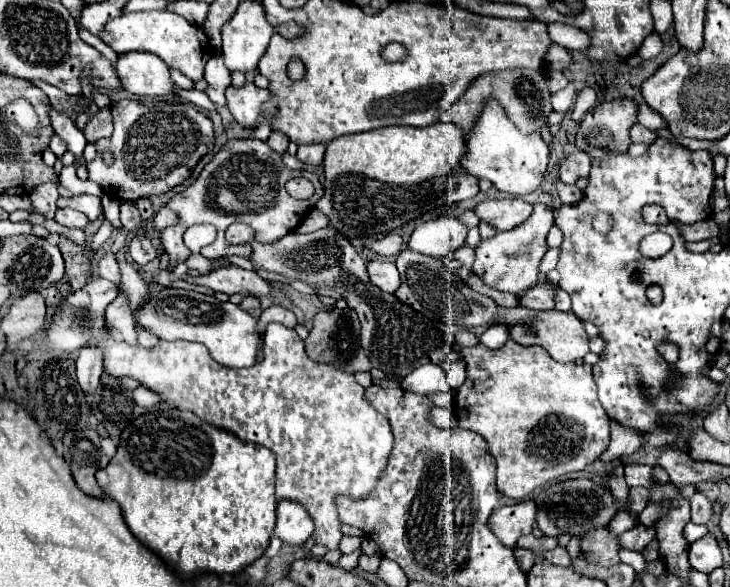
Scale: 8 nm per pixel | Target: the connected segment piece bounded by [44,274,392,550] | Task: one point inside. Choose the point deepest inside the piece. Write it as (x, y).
(327, 440)

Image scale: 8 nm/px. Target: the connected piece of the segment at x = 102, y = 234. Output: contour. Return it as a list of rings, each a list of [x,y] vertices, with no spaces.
[[[104,218],[104,224],[98,228],[98,232],[96,232],[96,236],[94,236],[94,240],[92,240],[92,244],[90,244],[90,260],[94,259],[95,253],[98,252],[98,248],[112,236],[112,224]]]

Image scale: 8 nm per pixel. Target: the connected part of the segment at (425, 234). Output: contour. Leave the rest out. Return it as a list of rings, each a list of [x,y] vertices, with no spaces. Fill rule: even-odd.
[[[452,214],[428,220],[420,224],[412,236],[408,246],[420,254],[442,258],[448,256],[454,248],[460,248],[466,240],[468,228]]]

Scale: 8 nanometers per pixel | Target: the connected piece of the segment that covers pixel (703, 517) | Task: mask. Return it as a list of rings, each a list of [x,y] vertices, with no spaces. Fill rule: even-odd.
[[[696,492],[690,498],[690,504],[692,504],[692,522],[694,524],[706,524],[712,516],[712,502],[702,492]]]

